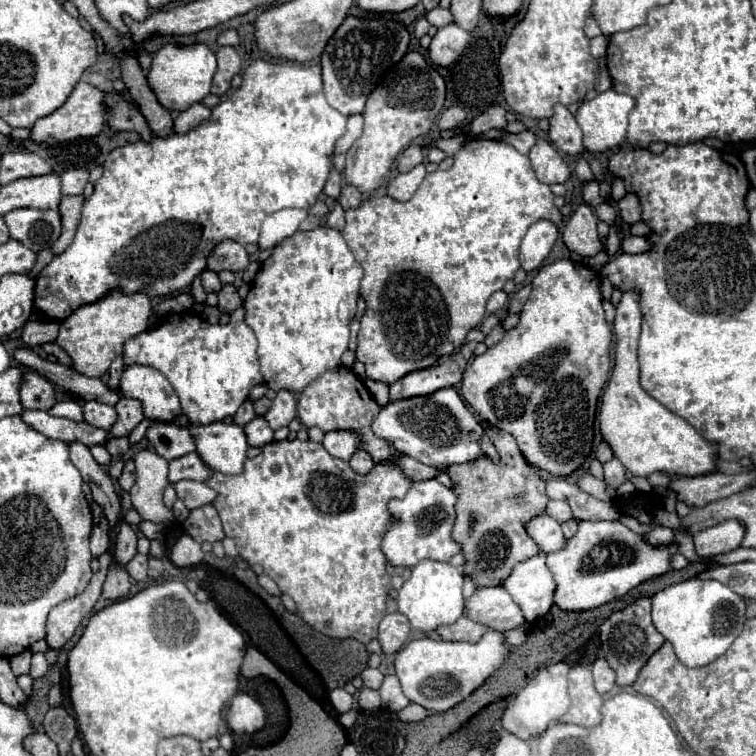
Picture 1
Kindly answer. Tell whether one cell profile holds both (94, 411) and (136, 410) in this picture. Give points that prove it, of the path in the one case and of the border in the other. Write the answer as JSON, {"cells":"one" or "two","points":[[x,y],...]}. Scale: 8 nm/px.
{"cells":"two","points":[[108,432],[113,428],[113,425],[115,425],[118,419],[117,410],[115,409],[115,406]]}

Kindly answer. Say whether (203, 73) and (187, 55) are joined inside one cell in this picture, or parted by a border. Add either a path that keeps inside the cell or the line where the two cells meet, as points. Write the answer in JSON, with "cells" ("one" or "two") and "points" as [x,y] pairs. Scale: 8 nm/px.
{"cells":"one","points":[[199,76]]}

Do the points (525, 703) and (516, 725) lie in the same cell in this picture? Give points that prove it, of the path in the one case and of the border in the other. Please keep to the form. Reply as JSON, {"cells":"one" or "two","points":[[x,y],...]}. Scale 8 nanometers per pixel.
{"cells":"one","points":[[519,714]]}

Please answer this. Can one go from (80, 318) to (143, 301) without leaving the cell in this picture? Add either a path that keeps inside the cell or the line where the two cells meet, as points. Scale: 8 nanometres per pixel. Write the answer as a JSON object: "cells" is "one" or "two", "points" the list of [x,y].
{"cells":"one","points":[[88,327],[96,327],[114,328],[135,322]]}

